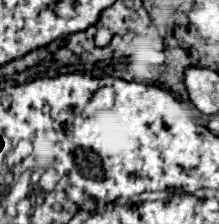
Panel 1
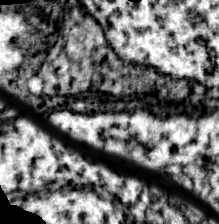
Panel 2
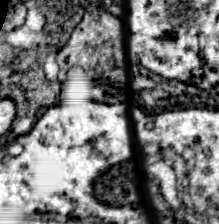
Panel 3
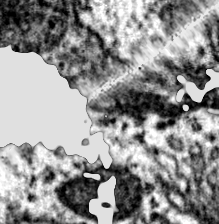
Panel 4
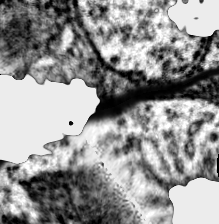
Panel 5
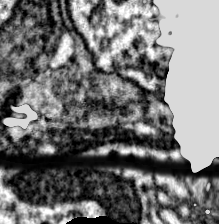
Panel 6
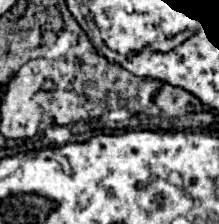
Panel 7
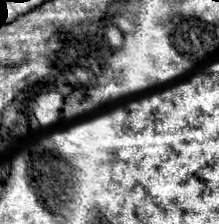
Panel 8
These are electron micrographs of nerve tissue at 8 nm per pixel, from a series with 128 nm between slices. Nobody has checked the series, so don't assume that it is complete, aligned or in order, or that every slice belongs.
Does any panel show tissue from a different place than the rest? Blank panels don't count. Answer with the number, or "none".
8

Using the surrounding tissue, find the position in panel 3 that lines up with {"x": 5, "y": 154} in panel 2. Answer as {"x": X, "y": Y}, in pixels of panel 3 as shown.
{"x": 10, "y": 169}

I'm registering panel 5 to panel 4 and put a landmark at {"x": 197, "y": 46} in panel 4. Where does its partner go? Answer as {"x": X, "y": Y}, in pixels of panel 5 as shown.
{"x": 192, "y": 58}

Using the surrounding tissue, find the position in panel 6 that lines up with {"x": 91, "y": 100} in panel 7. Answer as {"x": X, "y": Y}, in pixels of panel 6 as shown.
{"x": 88, "y": 117}

